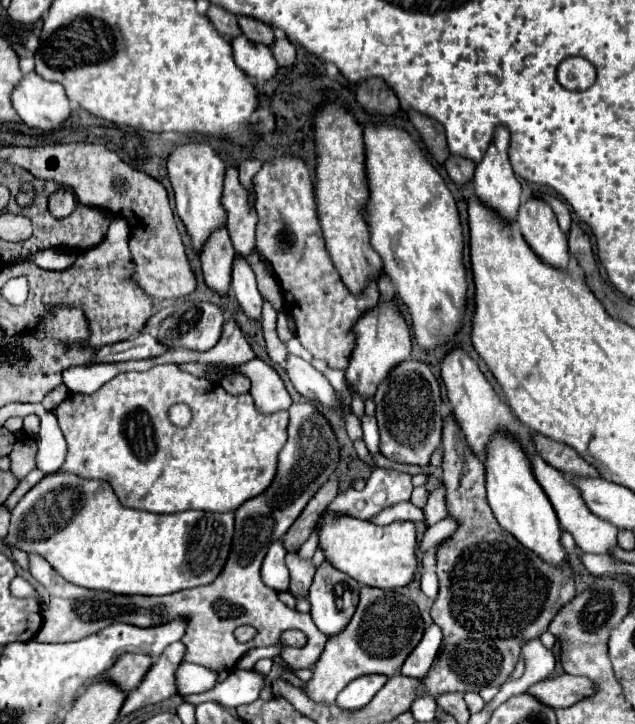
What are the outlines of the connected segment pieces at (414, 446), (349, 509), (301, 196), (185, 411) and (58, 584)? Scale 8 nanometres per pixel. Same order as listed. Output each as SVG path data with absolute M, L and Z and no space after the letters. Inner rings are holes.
M404 360L388 372L374 396L376 420L380 428L380 452L402 464L428 466L430 456L442 444L440 386L430 366L420 360Z
M374 468L364 490L346 490L336 496L330 504L328 512L348 514L354 518L368 520L378 514L382 508L392 506L396 502L410 500L412 492L412 474L392 470L392 468Z
M286 154L262 164L260 172L254 176L254 192L260 218L256 228L256 248L272 266L276 278L280 278L286 310L296 320L296 336L312 356L326 360L332 368L346 370L354 348L350 330L366 310L376 306L380 298L378 286L370 280L362 294L354 296L340 280L326 250L316 216L312 178L302 158Z
M178 402L178 404L170 406L168 418L170 418L170 422L176 424L176 426L188 426L190 420L192 420L192 412L190 412L190 408L188 408L184 402Z
M310 402L292 404L288 412L290 412L288 442L278 456L278 474L272 482L272 488L248 500L236 510L236 532L232 540L232 552L226 562L226 568L222 570L222 574L216 578L214 584L180 590L168 596L112 596L110 592L96 592L90 588L68 584L68 580L56 574L52 576L52 612L46 612L44 624L36 640L74 642L92 634L92 624L126 622L126 624L158 626L172 618L186 616L188 630L182 638L182 642L186 644L184 662L200 664L212 668L214 672L230 672L250 648L278 644L280 634L284 630L298 628L308 636L308 644L304 648L284 648L282 658L290 670L304 668L312 670L316 660L320 658L320 652L324 650L326 636L316 628L310 614L290 610L284 602L278 600L278 592L262 582L260 566L270 542L280 540L288 532L288 528L300 516L308 500L336 470L340 460L340 448L330 422L322 416L322 412L314 404Z

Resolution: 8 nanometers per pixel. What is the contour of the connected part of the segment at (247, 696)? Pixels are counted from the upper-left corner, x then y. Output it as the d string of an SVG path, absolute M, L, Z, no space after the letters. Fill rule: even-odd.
M236 668L220 686L212 688L206 694L186 696L184 700L188 700L190 704L198 704L204 700L216 700L228 708L236 708L236 706L258 700L264 686L266 686L266 678L260 672Z

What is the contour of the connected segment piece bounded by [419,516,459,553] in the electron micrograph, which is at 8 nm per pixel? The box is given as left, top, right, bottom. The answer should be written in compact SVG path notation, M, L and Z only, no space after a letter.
M447 516L435 525L427 528L422 541L419 543L419 549L422 553L425 553L438 542L444 540L446 537L450 537L456 531L458 526L459 523L456 520Z

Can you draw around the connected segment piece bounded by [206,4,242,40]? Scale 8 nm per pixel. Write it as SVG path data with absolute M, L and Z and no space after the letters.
M210 4L210 8L206 10L206 16L208 16L208 20L212 22L212 26L218 30L218 34L224 36L226 40L242 34L240 28L238 28L236 16L234 16L232 12L226 12L224 8L220 8L220 6L216 6L216 4Z

